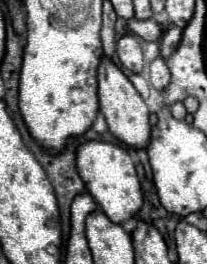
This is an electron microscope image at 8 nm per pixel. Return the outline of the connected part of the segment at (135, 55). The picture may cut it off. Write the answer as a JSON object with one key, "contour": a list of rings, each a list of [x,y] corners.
{"contour":[[[131,34],[121,36],[119,42],[117,42],[117,54],[119,54],[121,64],[127,70],[141,72],[141,68],[143,68],[143,52],[141,52],[137,36],[131,36]]]}

